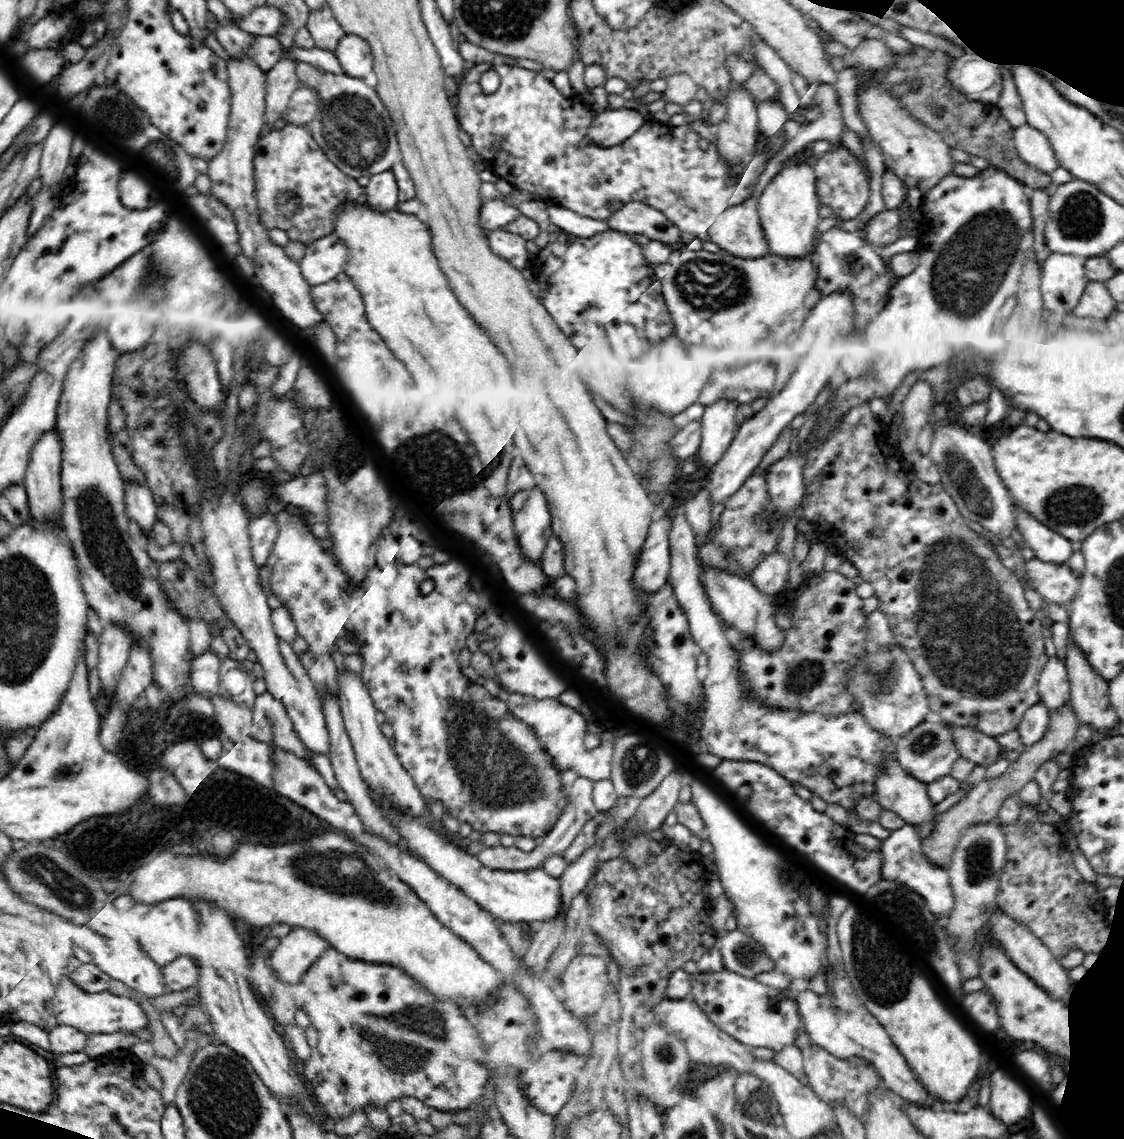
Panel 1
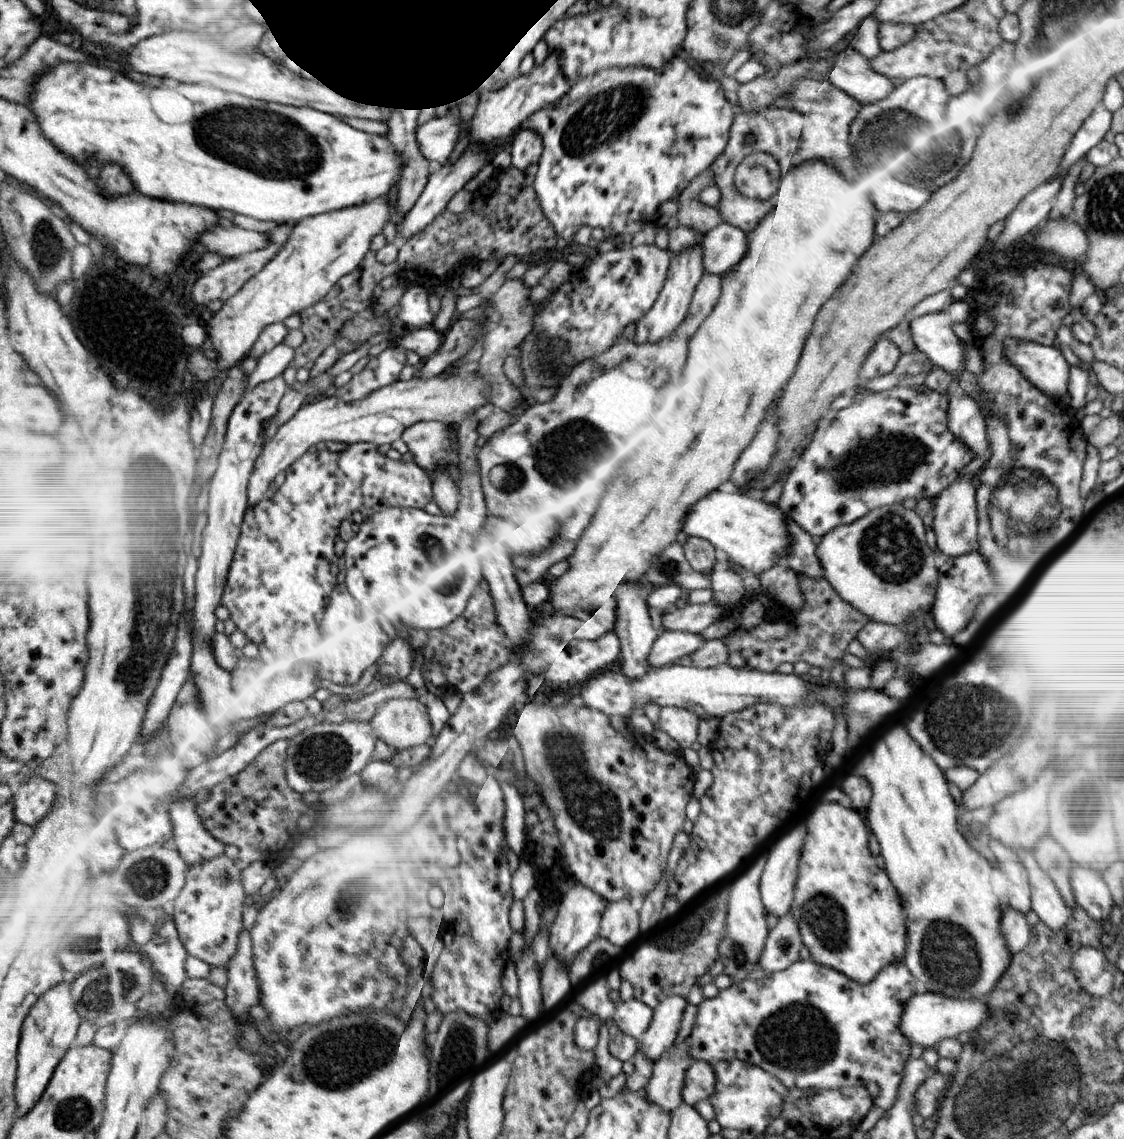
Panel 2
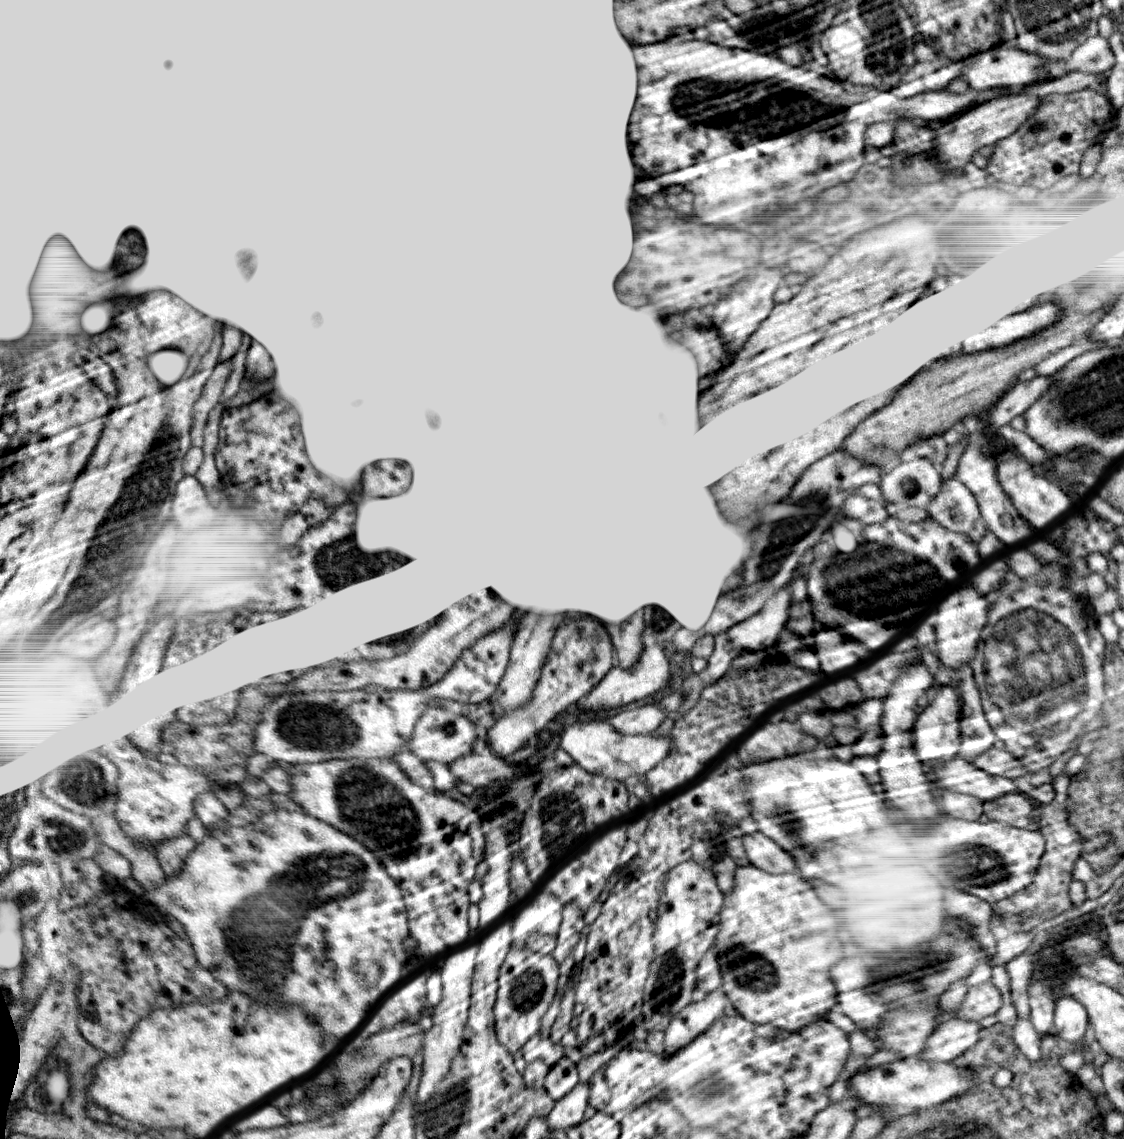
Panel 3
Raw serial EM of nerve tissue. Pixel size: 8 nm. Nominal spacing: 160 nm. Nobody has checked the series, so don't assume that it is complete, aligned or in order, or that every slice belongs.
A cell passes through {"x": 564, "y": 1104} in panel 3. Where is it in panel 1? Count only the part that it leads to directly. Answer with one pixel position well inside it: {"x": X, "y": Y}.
{"x": 1055, "y": 687}

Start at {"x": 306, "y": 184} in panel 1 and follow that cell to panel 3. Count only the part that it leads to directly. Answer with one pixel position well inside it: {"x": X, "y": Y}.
{"x": 872, "y": 192}

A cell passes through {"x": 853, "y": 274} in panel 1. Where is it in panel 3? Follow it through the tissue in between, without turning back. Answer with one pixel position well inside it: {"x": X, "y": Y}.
{"x": 978, "y": 735}

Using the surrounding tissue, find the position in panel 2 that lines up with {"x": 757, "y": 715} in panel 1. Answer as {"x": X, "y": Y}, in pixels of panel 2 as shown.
{"x": 556, "y": 793}

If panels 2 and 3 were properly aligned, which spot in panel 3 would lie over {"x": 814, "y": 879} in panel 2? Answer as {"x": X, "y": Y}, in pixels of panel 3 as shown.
{"x": 762, "y": 950}

